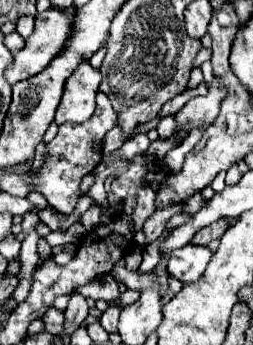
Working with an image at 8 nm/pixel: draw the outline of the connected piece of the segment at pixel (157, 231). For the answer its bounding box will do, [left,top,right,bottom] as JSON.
[143,204,183,244]

